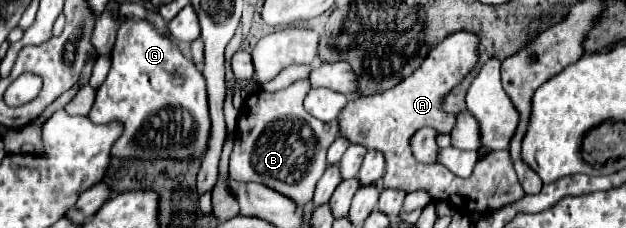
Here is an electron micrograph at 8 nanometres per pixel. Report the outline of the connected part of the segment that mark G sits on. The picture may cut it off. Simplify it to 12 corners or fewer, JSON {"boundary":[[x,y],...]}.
{"boundary":[[125,22],[89,112],[117,158],[203,156],[203,74]]}

